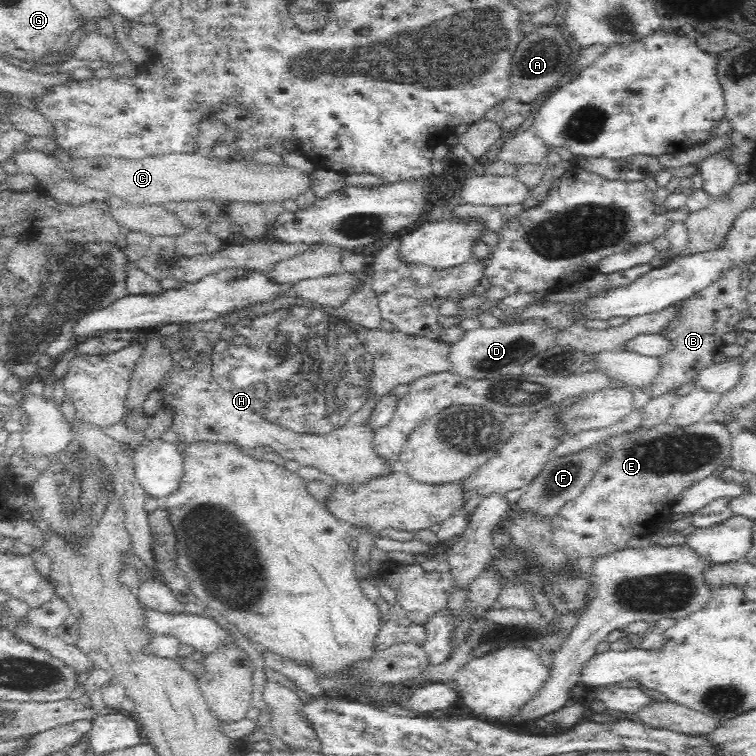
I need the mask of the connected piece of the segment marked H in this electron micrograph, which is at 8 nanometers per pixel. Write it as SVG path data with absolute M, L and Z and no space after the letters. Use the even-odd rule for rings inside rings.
M278 294L270 300L250 302L248 306L242 306L242 309L234 313L222 314L221 317L208 322L182 323L186 328L183 332L161 342L162 347L171 350L173 360L170 370L158 382L158 387L162 388L162 402L174 412L174 421L170 429L176 433L178 442L190 445L197 442L228 443L236 445L242 451L257 446L270 447L282 458L296 461L301 466L314 465L322 475L329 474L342 484L362 484L366 480L390 473L372 447L374 433L364 425L376 403L390 394L395 386L410 384L422 376L450 369L450 361L446 357L449 346L442 342L406 335L395 329L391 332L382 327L372 330L346 320L341 309L316 305L315 302L303 300L292 294ZM180 339L190 340L190 348L183 351ZM364 370L368 374L372 370L372 378L368 380L368 400L336 400L336 384L342 382L346 374L348 378L350 374L354 378L356 374L360 376L360 372L364 374ZM354 406L358 412L352 416L350 408L354 410ZM332 430L338 434L318 436L295 433Z

